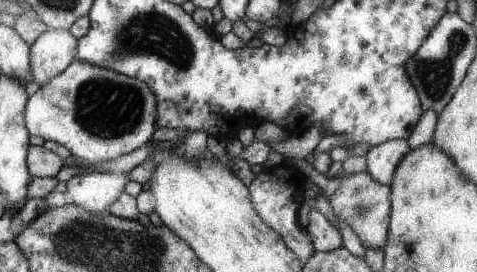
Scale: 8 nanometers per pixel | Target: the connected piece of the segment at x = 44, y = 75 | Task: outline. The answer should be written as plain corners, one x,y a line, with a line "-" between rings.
48,29
44,34
41,34
30,46
30,68
31,73
31,84
27,87
27,91
30,94
34,94
38,88
40,88
43,84
46,84
49,80
52,80
55,76
58,76
63,70
66,70
74,59
76,59
76,55
78,54
78,44
79,39
74,36
70,31
61,31
56,29

